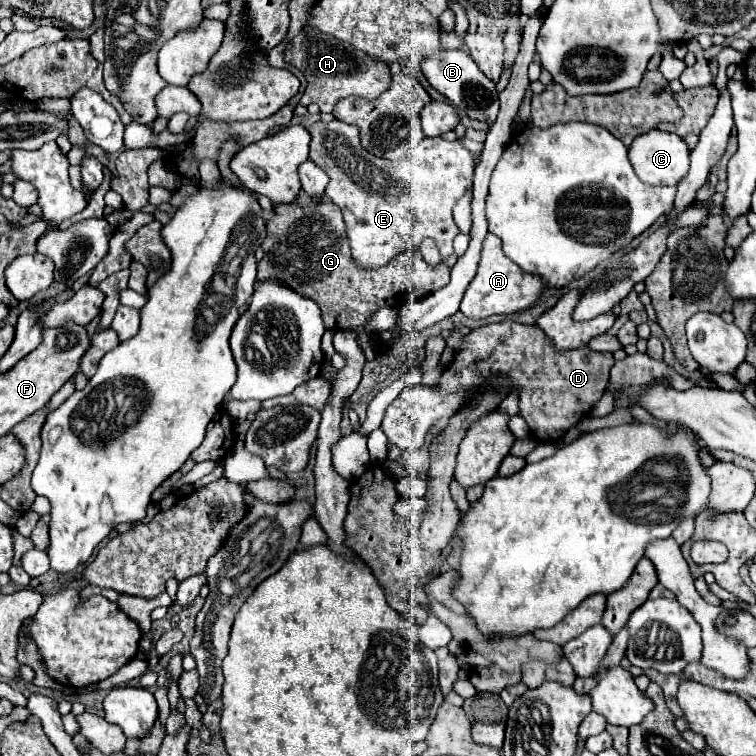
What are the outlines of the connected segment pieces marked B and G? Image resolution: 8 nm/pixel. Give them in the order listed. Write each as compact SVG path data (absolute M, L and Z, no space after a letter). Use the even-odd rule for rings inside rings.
M441 50L441 54L423 60L421 62L421 70L423 70L427 82L439 94L443 94L455 108L459 108L465 114L469 114L471 118L483 120L487 124L491 124L493 118L497 118L497 112L499 112L499 92L495 88L495 82L491 78L487 78L477 68L473 58L469 54L465 54L463 50Z
M301 190L297 200L275 204L275 216L267 222L267 236L261 246L265 256L259 262L257 278L281 278L293 290L317 300L323 310L325 328L329 330L361 328L377 310L389 306L389 300L391 306L413 302L449 282L449 264L429 266L421 252L413 250L397 254L389 264L375 270L359 266L349 250L343 212L325 192L321 198L310 198Z

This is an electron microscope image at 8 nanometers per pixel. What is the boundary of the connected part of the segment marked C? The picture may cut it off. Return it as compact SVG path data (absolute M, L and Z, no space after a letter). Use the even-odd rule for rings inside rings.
M659 128L639 134L629 146L629 160L635 168L635 174L645 184L651 184L651 186L677 186L681 178L689 172L689 154L691 150L681 136L673 132L663 132Z

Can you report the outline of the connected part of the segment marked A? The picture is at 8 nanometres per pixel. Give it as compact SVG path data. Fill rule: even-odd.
M489 234L483 242L483 254L477 268L477 278L469 284L469 290L465 292L461 300L461 312L467 318L489 318L489 316L511 316L517 312L523 312L541 298L545 290L545 280L537 274L523 272L513 260L509 260L501 248L501 240L493 234Z

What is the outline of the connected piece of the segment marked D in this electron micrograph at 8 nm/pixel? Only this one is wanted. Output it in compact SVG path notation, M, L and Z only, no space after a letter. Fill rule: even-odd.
M511 320L487 324L481 328L471 330L461 338L461 348L457 350L453 362L447 366L447 370L441 374L439 386L433 390L429 386L411 386L401 390L401 394L389 404L381 428L385 430L389 442L397 444L403 450L419 450L425 446L427 432L431 432L433 424L439 418L451 418L457 412L461 412L467 404L475 402L483 390L487 388L489 382L495 380L507 380L509 384L509 394L517 392L519 396L519 416L525 418L531 436L537 438L539 442L555 442L559 440L569 428L577 426L583 416L591 412L595 402L605 394L607 384L609 384L609 370L613 366L613 354L611 352L595 352L587 346L581 350L557 350L553 348L551 338L545 338L547 334L539 326L527 326Z

